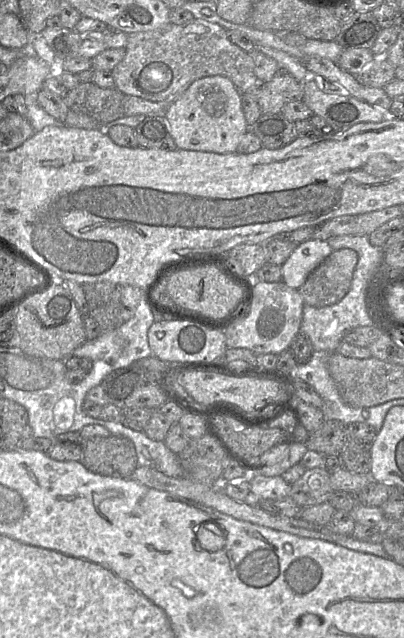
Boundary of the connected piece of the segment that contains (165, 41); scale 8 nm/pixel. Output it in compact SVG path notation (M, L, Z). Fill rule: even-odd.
M195 19L186 25L169 23L151 30L128 34L125 56L112 70L115 87L125 96L170 104L178 98L192 82L206 76L220 75L232 81L240 92L250 86L254 74L254 56L234 44L226 35L226 30L216 23Z

